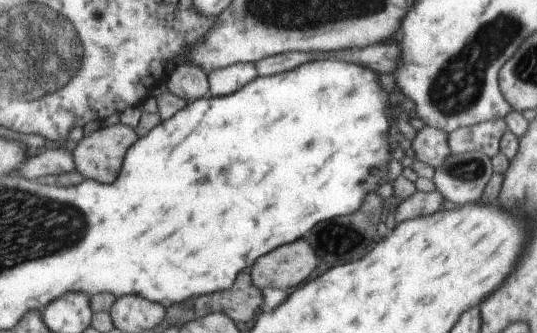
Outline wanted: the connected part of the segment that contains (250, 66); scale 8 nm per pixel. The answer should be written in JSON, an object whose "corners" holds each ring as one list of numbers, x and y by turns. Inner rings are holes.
{"corners":[[254,63,234,64,231,67,208,72,209,89,212,97,230,95,239,91,256,79]]}

